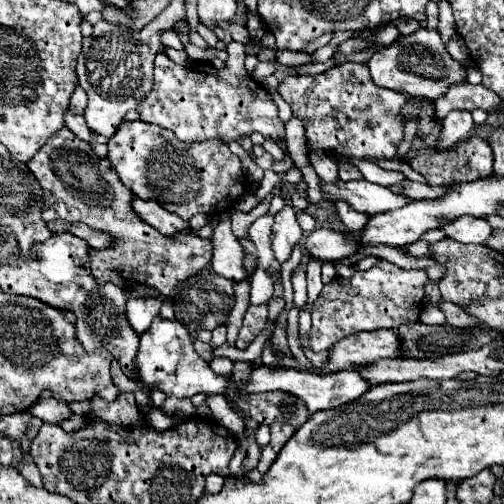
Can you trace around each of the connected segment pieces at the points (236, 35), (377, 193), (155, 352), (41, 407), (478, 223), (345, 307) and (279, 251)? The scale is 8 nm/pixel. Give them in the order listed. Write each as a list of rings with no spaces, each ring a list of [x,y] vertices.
[[[228,22],[217,23],[217,25],[220,28],[230,32],[232,39],[236,42],[247,44],[251,41],[251,36],[245,25],[241,25],[238,23],[228,23]]]
[[[350,180],[350,182],[320,182],[320,192],[326,202],[344,200],[350,208],[364,214],[380,214],[388,210],[396,210],[410,200],[400,192],[392,192],[386,186],[372,184],[368,180]]]
[[[158,316],[150,328],[140,334],[136,366],[142,382],[152,388],[160,388],[166,396],[192,398],[194,394],[226,396],[228,392],[240,392],[240,386],[232,376],[220,376],[210,370],[208,362],[204,362],[194,350],[194,340],[188,330],[184,330],[184,326],[180,326],[176,320],[164,320]]]
[[[50,398],[50,400],[38,400],[34,406],[32,406],[32,416],[40,418],[42,422],[46,424],[62,424],[64,420],[68,420],[72,416],[72,410],[68,404],[64,402],[58,402],[56,398]]]
[[[472,216],[456,218],[448,224],[444,224],[442,230],[446,232],[446,236],[450,236],[458,242],[464,242],[464,244],[488,244],[488,240],[494,232],[486,220],[472,218]]]
[[[378,260],[376,266],[354,274],[350,278],[334,278],[326,284],[312,304],[312,328],[308,334],[310,350],[330,350],[338,340],[376,328],[398,328],[402,324],[414,324],[424,306],[426,270],[404,270],[386,260]]]
[[[284,206],[274,216],[274,224],[272,224],[272,252],[274,252],[274,256],[276,256],[276,260],[280,264],[284,264],[290,258],[292,248],[302,238],[302,230],[300,230],[300,226],[298,226],[298,222],[294,218],[296,218],[296,212],[294,212],[292,206]]]

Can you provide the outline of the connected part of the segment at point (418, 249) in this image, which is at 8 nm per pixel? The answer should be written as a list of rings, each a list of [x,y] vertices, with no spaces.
[[[418,240],[418,242],[402,248],[402,250],[404,250],[404,254],[414,256],[414,258],[430,258],[432,256],[430,254],[430,242],[426,242],[426,240]]]

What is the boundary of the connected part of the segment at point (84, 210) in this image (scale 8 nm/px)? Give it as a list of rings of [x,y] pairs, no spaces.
[[[62,128],[48,138],[48,142],[30,160],[28,170],[32,170],[44,190],[42,218],[46,222],[84,222],[90,228],[120,238],[116,246],[90,250],[90,270],[100,284],[114,282],[114,274],[118,274],[126,282],[130,280],[130,284],[146,284],[168,296],[186,278],[200,272],[212,258],[212,242],[198,238],[196,232],[166,238],[156,228],[142,222],[142,218],[132,210],[132,190],[116,178],[116,170],[112,170],[108,158],[96,156],[92,146],[76,138],[68,128]]]

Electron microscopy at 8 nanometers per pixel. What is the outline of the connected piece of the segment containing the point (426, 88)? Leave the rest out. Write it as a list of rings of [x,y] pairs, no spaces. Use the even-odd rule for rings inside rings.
[[[420,28],[408,36],[402,36],[394,44],[378,50],[368,60],[368,68],[370,68],[372,80],[376,86],[390,88],[390,90],[402,90],[408,96],[430,98],[430,100],[440,98],[440,94],[444,94],[448,86],[466,82],[466,74],[468,74],[466,66],[450,58],[438,30],[428,30],[428,28]]]

